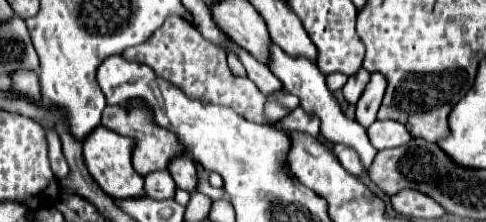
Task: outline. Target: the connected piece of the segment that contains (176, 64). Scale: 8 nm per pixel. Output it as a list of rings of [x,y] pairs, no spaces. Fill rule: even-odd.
[[[168,16],[168,20],[162,24],[162,28],[156,30],[150,40],[140,46],[128,48],[122,56],[132,62],[148,64],[154,72],[158,72],[158,76],[182,88],[188,98],[200,98],[210,104],[230,106],[250,122],[272,124],[264,114],[266,96],[252,84],[252,80],[234,76],[226,64],[226,52],[208,42],[190,22],[180,16]]]

